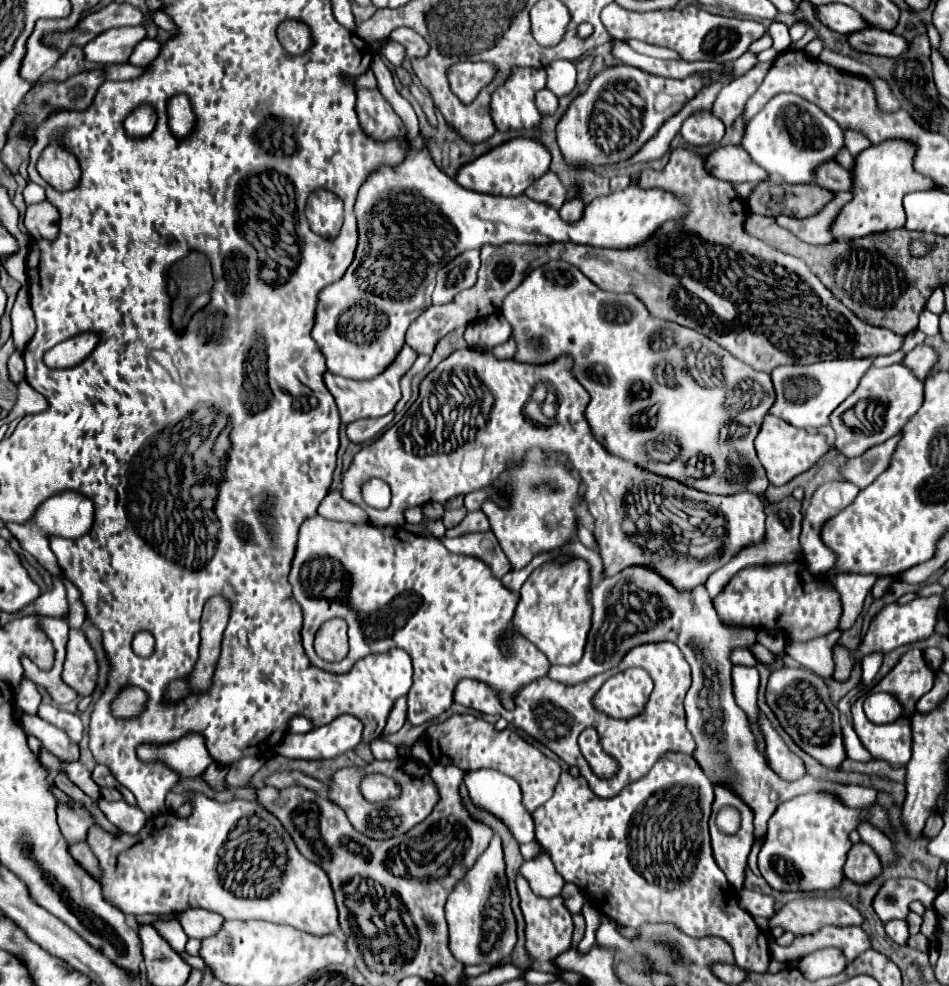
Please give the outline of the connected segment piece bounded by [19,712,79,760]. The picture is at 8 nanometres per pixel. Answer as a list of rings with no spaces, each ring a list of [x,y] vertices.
[[[21,714],[21,728],[33,736],[37,736],[41,740],[41,744],[55,756],[63,758],[63,760],[79,760],[79,746],[75,742],[69,740],[69,736],[51,726],[49,722],[41,720],[39,716],[33,714]]]

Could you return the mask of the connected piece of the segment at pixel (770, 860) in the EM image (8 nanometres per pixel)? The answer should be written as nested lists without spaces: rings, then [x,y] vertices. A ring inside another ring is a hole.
[[[809,792],[783,802],[771,816],[767,838],[761,846],[761,874],[767,884],[779,892],[827,892],[839,888],[843,864],[851,850],[849,834],[851,830],[857,830],[861,822],[875,824],[875,828],[893,840],[889,812],[879,802],[871,808],[855,810],[829,792]]]

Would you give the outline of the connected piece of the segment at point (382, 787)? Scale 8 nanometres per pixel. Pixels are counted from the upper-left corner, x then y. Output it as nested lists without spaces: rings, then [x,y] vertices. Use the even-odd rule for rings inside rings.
[[[369,774],[361,782],[361,792],[367,800],[381,802],[381,800],[389,800],[391,796],[399,796],[399,786],[387,776]]]

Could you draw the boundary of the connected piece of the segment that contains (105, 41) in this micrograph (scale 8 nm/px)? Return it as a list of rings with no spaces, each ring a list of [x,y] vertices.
[[[121,26],[105,30],[85,46],[85,58],[101,66],[127,62],[133,48],[145,36],[147,30],[143,26]]]

